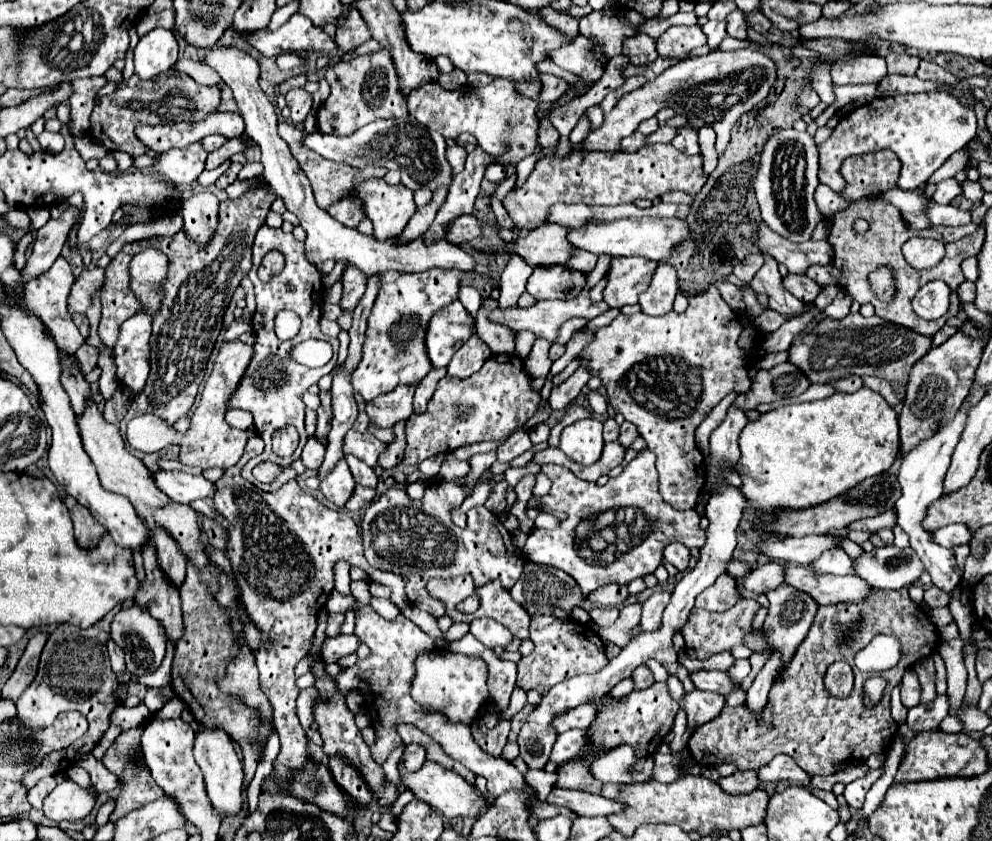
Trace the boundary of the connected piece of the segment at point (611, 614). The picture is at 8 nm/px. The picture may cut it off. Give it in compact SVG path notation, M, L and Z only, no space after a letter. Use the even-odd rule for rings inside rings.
M595 607L595 609L589 611L591 621L597 623L597 625L611 625L617 619L617 615L619 615L619 611L615 607L613 609L599 609L599 607Z

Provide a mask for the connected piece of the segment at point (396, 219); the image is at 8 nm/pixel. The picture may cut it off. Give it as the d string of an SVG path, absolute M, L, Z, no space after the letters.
M363 179L347 197L359 199L365 217L373 223L377 239L397 237L417 211L413 191L403 183L389 185L383 179Z

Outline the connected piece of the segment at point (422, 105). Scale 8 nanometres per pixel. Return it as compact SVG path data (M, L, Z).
M497 79L481 89L465 87L459 91L445 91L439 87L439 83L429 83L421 89L415 89L407 97L409 115L413 115L421 125L443 133L445 139L457 139L461 133L471 133L477 137L477 143L483 151L509 165L515 165L523 157L531 155L537 145L537 103L539 101L519 93L511 81L503 79Z

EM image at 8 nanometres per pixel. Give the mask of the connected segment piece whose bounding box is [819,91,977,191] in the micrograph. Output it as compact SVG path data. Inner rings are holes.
M941 91L877 99L841 117L831 137L819 145L819 179L833 191L843 191L845 181L839 175L839 165L845 157L891 149L903 163L897 187L917 189L955 151L961 151L975 137L975 129L975 113Z

